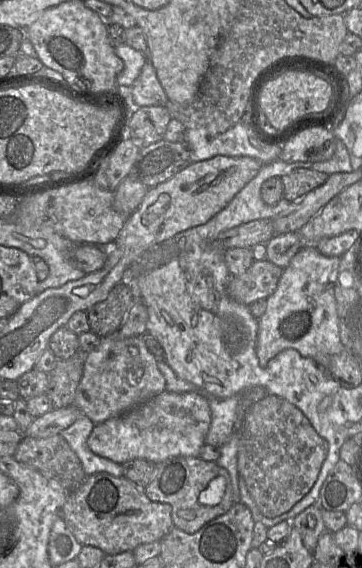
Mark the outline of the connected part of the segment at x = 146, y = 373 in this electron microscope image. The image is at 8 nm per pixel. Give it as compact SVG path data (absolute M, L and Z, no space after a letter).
M117 331L101 338L94 350L84 354L83 374L74 399L74 404L95 424L120 416L166 390L157 359L142 336L126 338Z

